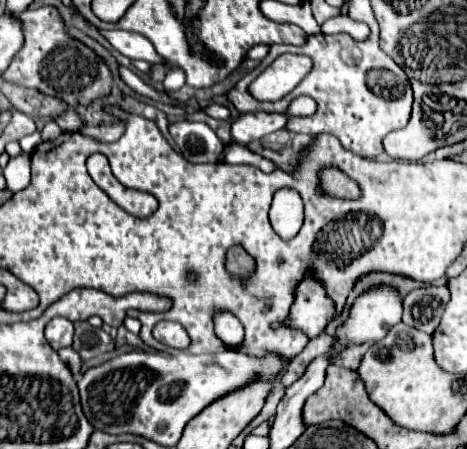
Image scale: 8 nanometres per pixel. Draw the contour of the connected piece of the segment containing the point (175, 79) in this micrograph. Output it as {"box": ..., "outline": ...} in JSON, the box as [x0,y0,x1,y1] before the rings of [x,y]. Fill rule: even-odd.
{"box":[163,68,185,92],"outline":[[[175,68],[175,70],[167,72],[167,76],[165,76],[165,80],[163,80],[163,92],[175,92],[175,90],[179,90],[183,84],[185,84],[185,76],[183,76],[181,70]]]}

